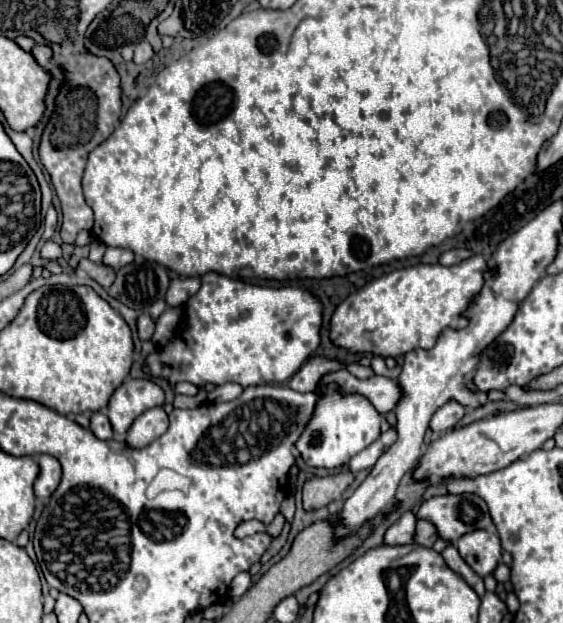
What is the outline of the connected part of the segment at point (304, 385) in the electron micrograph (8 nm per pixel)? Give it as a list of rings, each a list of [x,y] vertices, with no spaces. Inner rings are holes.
[[[312,356],[302,368],[300,372],[296,372],[292,376],[292,380],[288,382],[290,388],[294,390],[300,390],[300,392],[310,392],[318,386],[322,374],[330,372],[330,370],[336,370],[336,368],[342,368],[336,360],[326,360],[326,358],[318,358],[318,356]]]

